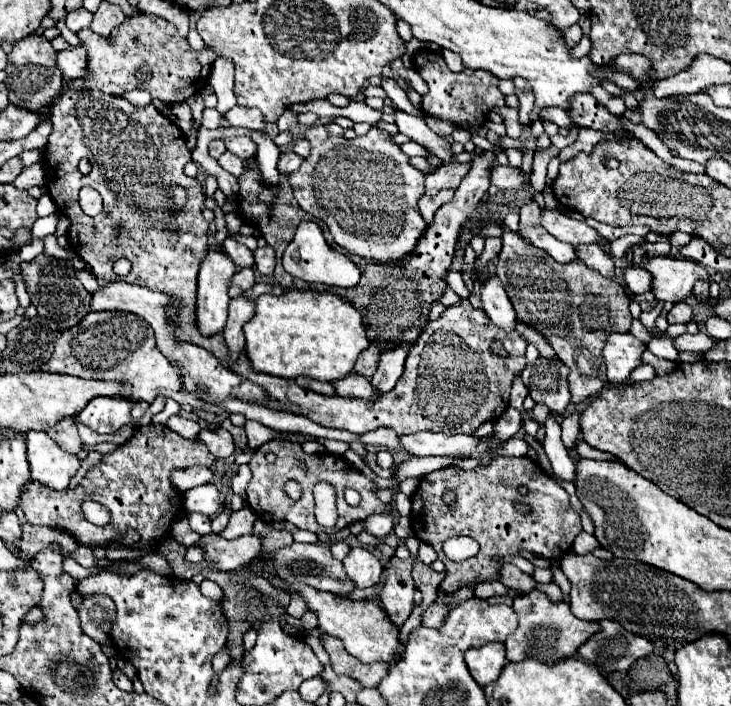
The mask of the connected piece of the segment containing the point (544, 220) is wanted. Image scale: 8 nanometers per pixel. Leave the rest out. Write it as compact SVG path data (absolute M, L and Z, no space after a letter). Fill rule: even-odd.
M545 187L543 199L545 199L545 209L541 211L539 225L545 227L555 239L571 243L573 247L585 245L585 243L587 245L589 243L597 243L597 245L605 247L609 243L595 229L591 229L587 223L581 223L581 221L577 221L573 217L567 217L561 211L557 211L557 199L553 197L551 187Z

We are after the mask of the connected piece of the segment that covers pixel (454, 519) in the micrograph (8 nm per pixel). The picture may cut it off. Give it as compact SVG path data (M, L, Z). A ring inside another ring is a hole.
M495 457L489 467L479 465L471 471L465 471L459 467L447 467L447 469L433 471L421 479L415 495L411 497L411 505L413 505L411 507L411 527L413 527L415 537L423 543L429 543L437 551L439 559L445 563L445 579L441 583L441 591L445 591L445 593L453 593L459 587L475 587L481 581L497 581L497 571L501 569L503 563L493 561L493 557L519 555L519 549L531 551L531 553L541 555L545 559L559 559L561 555L571 551L575 537L583 531L581 521L579 521L579 513L575 513L575 509L571 507L567 491L555 479L551 479L537 463L533 463L529 457ZM519 485L525 485L529 489L529 493L525 497L519 495L519 491L517 491ZM445 491L455 493L453 505L445 505L445 501L443 501ZM515 501L531 505L533 513L521 515L513 507ZM457 535L467 535L467 537L477 539L477 543L481 547L477 557L465 559L465 561L451 561L445 557L445 553L441 549L443 541L449 537L457 537Z

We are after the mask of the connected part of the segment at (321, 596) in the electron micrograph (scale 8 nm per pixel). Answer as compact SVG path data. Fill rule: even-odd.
M289 585L291 589L299 591L301 597L307 601L309 611L317 611L319 615L319 629L327 635L339 637L347 651L357 657L361 663L397 663L403 657L403 647L399 643L399 627L391 623L387 611L375 603L375 601L349 601L341 599L333 593L323 593L313 587L301 587L301 585Z

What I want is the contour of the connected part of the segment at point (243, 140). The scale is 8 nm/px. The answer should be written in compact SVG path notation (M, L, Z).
M229 137L229 139L223 139L223 141L225 141L227 151L231 151L233 155L237 155L243 161L253 157L255 151L257 151L257 145L249 137Z

